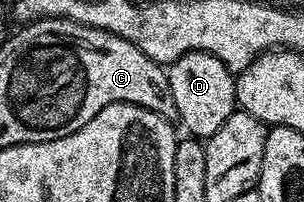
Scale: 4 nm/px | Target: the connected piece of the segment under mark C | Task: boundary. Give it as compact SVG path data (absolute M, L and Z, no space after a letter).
M119 42L117 46L115 51L97 51L92 45L82 45L82 59L86 59L86 71L90 71L90 95L86 95L86 103L82 103L82 111L78 111L76 123L66 123L66 127L58 131L58 139L69 136L70 127L82 128L101 110L119 104L146 108L169 121L177 116L169 78L165 74L158 75L159 64L153 63L147 55L129 43Z

